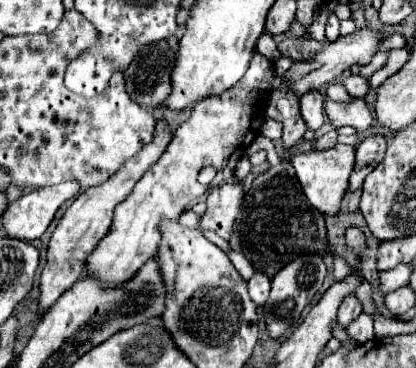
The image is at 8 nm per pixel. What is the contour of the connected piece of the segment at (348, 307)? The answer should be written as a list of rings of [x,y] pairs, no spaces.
[[[352,292],[352,296],[346,296],[338,308],[338,322],[346,328],[360,312],[362,312],[362,304],[356,298],[356,294]]]

